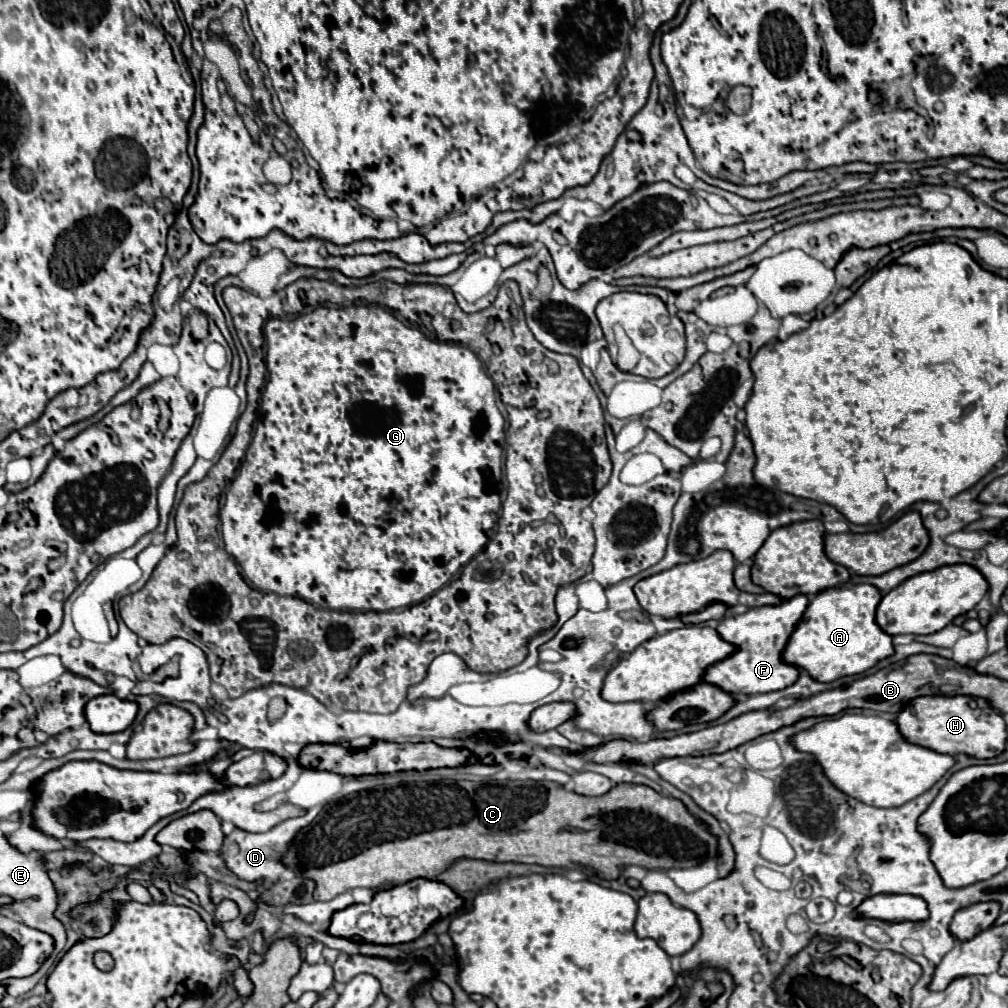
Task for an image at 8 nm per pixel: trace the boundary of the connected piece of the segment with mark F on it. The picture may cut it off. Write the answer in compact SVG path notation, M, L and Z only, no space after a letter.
M796 595L776 607L758 607L758 609L748 609L746 613L732 615L720 621L720 637L732 645L738 647L738 651L712 667L706 669L704 681L718 685L726 693L742 693L742 695L754 695L754 693L770 693L770 691L780 691L796 683L800 677L800 671L794 665L788 665L782 659L782 653L788 645L788 639L792 631L796 629L798 621L802 619L804 611L808 607L808 597L806 595Z

